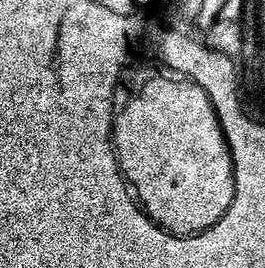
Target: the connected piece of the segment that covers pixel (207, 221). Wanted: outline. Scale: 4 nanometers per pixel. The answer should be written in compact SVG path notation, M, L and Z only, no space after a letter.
M187 80L187 98L179 98L175 118L179 118L175 126L151 126L151 130L139 130L139 126L111 127L111 144L115 148L115 157L119 159L120 174L144 212L162 230L180 236L202 234L217 224L231 206L235 191L235 165L215 109L211 107L207 93L196 82Z

